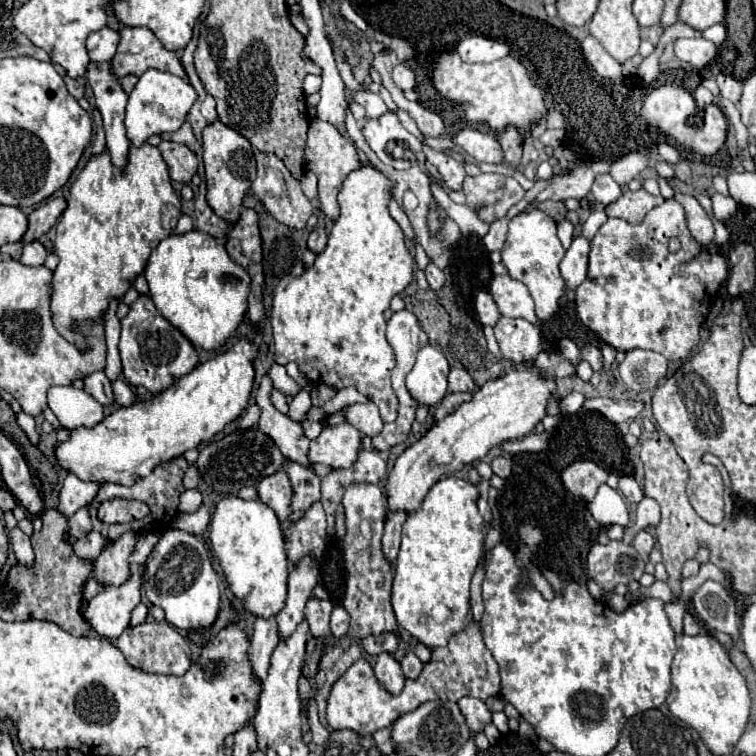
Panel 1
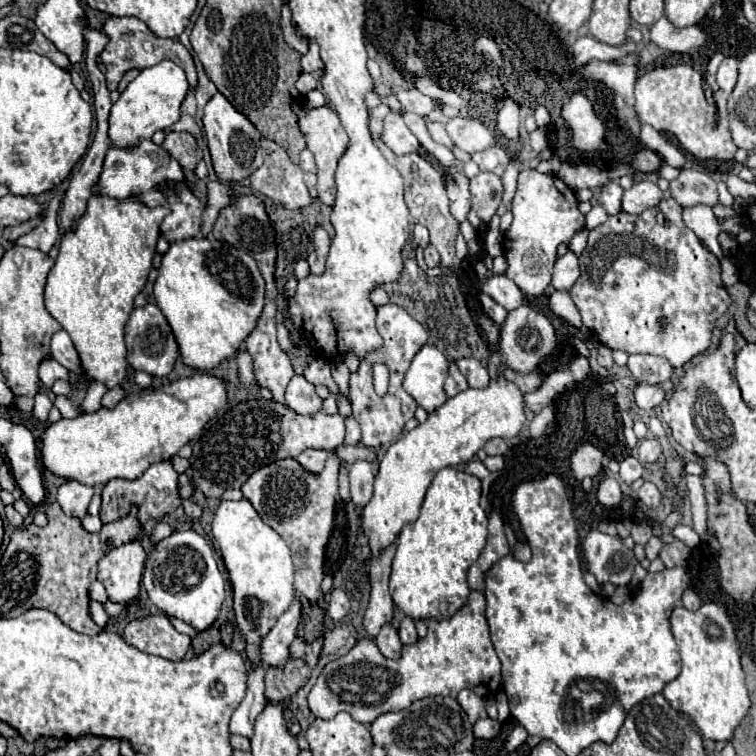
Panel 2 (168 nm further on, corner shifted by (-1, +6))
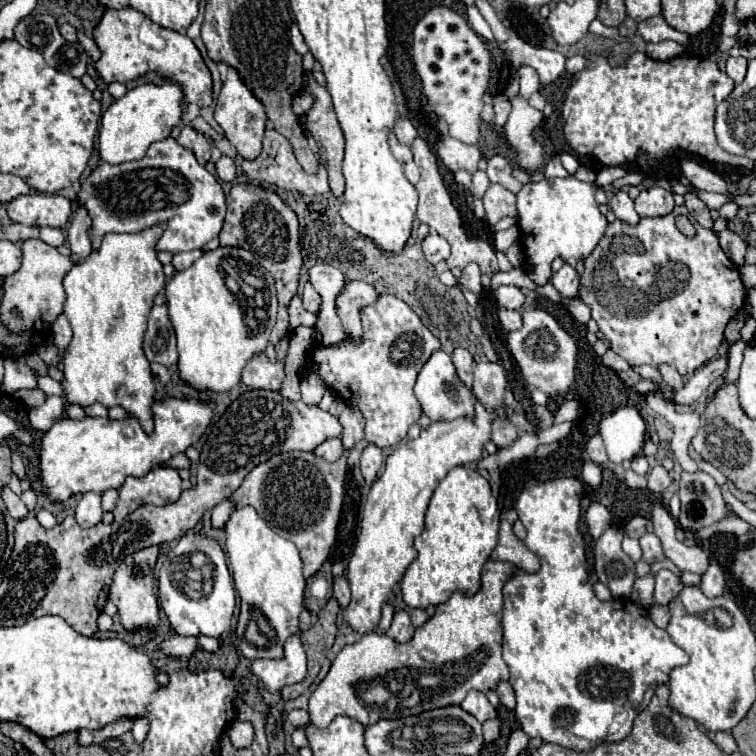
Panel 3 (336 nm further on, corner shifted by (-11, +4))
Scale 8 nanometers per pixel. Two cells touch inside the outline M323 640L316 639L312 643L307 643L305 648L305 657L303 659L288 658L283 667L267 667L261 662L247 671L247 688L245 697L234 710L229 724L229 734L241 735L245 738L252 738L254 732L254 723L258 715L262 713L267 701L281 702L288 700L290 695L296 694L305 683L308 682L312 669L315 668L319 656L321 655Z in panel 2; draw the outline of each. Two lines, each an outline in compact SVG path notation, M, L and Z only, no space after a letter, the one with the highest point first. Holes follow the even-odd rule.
M316 639L307 643L303 659L288 658L283 667L268 667L265 677L265 694L267 701L281 702L288 700L308 682L312 669L321 655L323 640Z
M261 662L247 671L245 697L234 710L229 724L229 734L252 738L254 723L266 705L265 677L267 666Z

